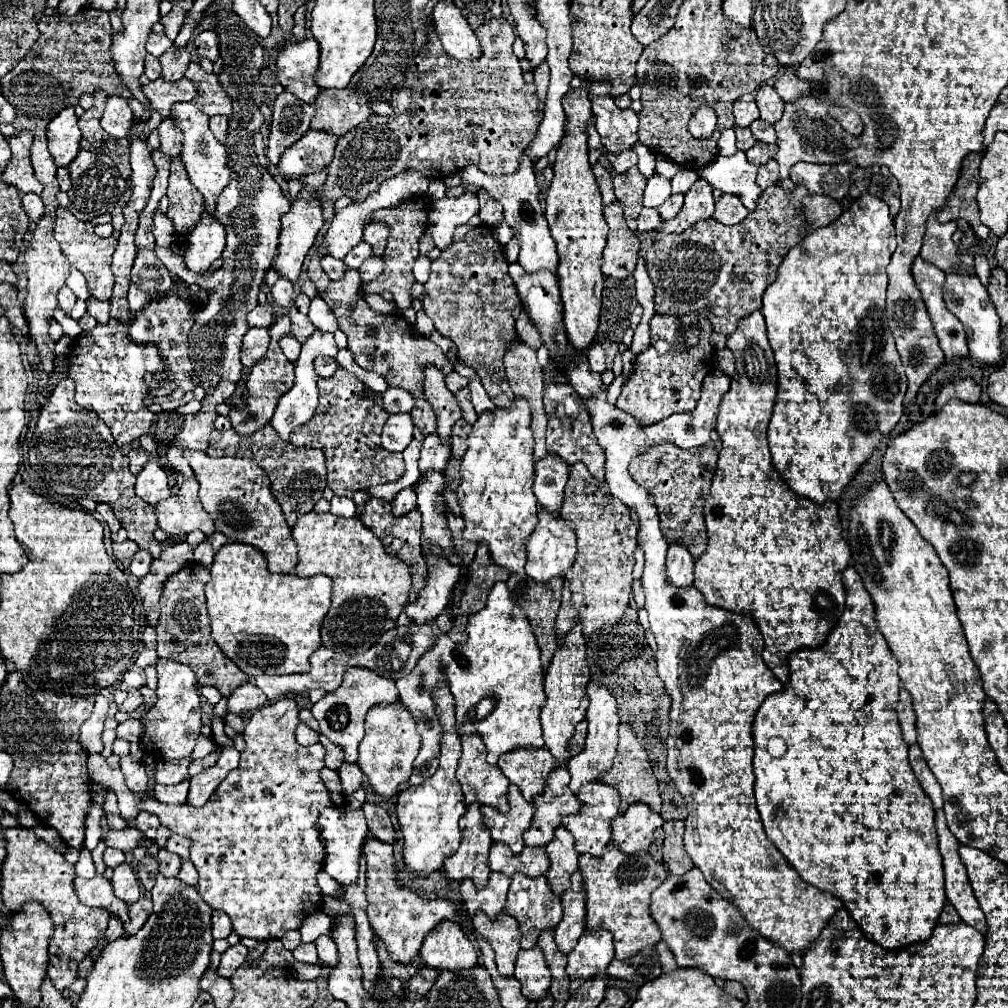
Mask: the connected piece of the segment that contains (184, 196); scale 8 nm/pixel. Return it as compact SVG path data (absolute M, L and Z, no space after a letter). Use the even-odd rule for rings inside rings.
M181 156L171 160L171 176L169 176L169 186L167 186L167 196L169 196L167 216L171 218L171 222L175 226L175 234L179 236L177 244L185 246L193 228L201 222L203 198L201 198L199 190L189 182L189 176L185 174L185 164L181 162Z

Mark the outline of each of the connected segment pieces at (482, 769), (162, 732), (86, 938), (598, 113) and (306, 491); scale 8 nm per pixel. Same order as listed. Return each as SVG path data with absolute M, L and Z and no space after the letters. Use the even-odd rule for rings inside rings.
M461 736L463 756L457 768L457 780L463 788L465 802L479 802L481 806L491 806L495 810L509 810L507 788L509 780L501 774L499 766L489 766L485 762L487 750L481 736Z
M159 658L157 660L157 688L155 688L155 704L151 710L143 712L143 746L153 760L181 760L191 756L197 738L201 736L201 700L195 686L195 674L189 666L177 664L173 660Z
M17 826L5 830L7 858L1 872L1 900L9 912L19 912L27 902L37 900L45 906L54 922L54 934L49 943L49 980L57 990L67 990L79 978L79 964L91 954L103 938L109 922L109 912L81 904L73 890L73 866L61 852L39 840L33 830Z
M593 82L589 86L589 100L593 104L595 128L605 148L613 154L619 154L631 148L637 142L639 118L631 108L621 110L615 106L611 96L611 84Z
M271 422L253 434L235 434L233 428L227 432L213 430L211 444L205 452L209 456L241 456L241 458L255 460L267 472L271 480L271 492L275 500L281 504L287 524L291 528L295 526L301 514L313 510L313 506L321 500L323 490L327 486L327 466L325 466L323 452L315 448L293 446L291 442L283 442L281 436L277 436L277 430L273 430Z

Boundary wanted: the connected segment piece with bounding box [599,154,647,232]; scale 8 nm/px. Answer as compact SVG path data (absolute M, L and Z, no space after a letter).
M603 154L601 158L601 164L611 170L611 176L613 176L613 188L615 188L615 196L617 200L623 204L623 214L625 214L625 220L627 226L637 232L637 216L639 216L639 210L643 208L643 190L645 190L645 182L647 178L637 170L637 166L629 168L629 172L625 174L617 174L613 170L613 166L609 164L607 156Z

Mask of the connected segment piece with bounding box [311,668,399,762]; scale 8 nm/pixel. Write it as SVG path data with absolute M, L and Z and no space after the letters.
M349 668L345 672L343 684L335 692L327 692L317 704L313 704L311 712L321 726L321 734L325 734L333 744L341 746L347 762L357 762L357 746L363 738L363 724L367 712L377 702L397 702L397 686L389 678L381 678L367 668Z

